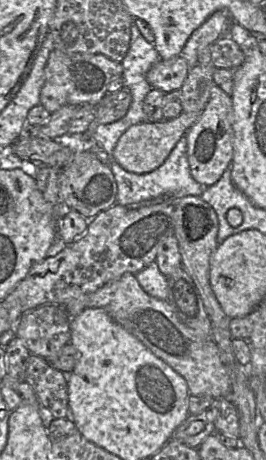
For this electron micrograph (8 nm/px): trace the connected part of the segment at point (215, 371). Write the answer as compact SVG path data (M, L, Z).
M126 273L97 291L82 295L63 306L69 321L87 308L105 310L116 323L180 375L185 380L191 396L213 399L229 397L229 372L212 337L204 337L180 322L169 302L148 295L140 286L135 274Z

